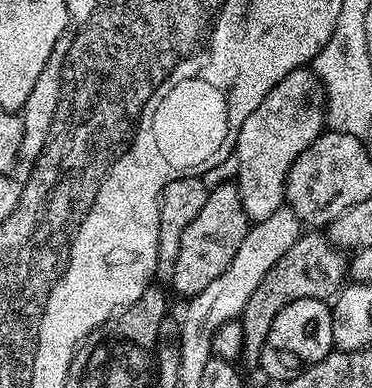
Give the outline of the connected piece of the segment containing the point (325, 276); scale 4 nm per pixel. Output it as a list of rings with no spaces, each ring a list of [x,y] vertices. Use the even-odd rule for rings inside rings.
[[[316,231],[305,232],[297,239],[288,252],[264,273],[263,280],[256,285],[255,292],[248,297],[248,302],[242,310],[240,322],[244,329],[244,349],[241,364],[257,368],[261,364],[264,341],[268,330],[272,327],[276,313],[300,299],[333,298],[341,290],[348,275],[348,259],[339,248],[335,247],[329,238]]]

